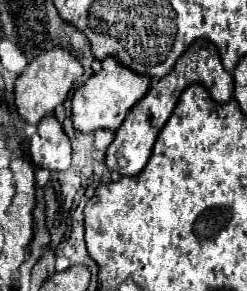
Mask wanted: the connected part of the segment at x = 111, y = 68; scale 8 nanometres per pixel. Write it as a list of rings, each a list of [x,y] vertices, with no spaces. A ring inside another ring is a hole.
[[[114,57],[104,59],[102,71],[94,73],[82,87],[78,87],[74,91],[74,97],[72,97],[74,129],[78,129],[82,133],[92,133],[98,129],[116,131],[122,125],[128,111],[132,109],[132,105],[136,101],[140,101],[140,97],[144,97],[148,87],[150,87],[150,77],[130,71],[128,67],[120,65]]]

